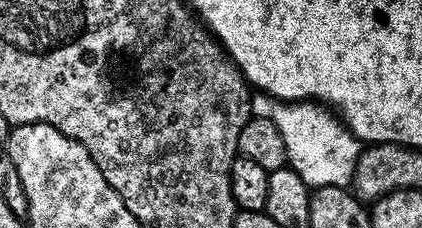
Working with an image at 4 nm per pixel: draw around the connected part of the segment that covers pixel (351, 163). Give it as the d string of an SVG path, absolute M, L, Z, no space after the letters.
M258 93L251 98L254 115L270 119L280 129L286 146L286 162L303 179L307 187L346 187L354 176L364 150L358 136L345 122L337 123L314 101L283 101L272 94Z

